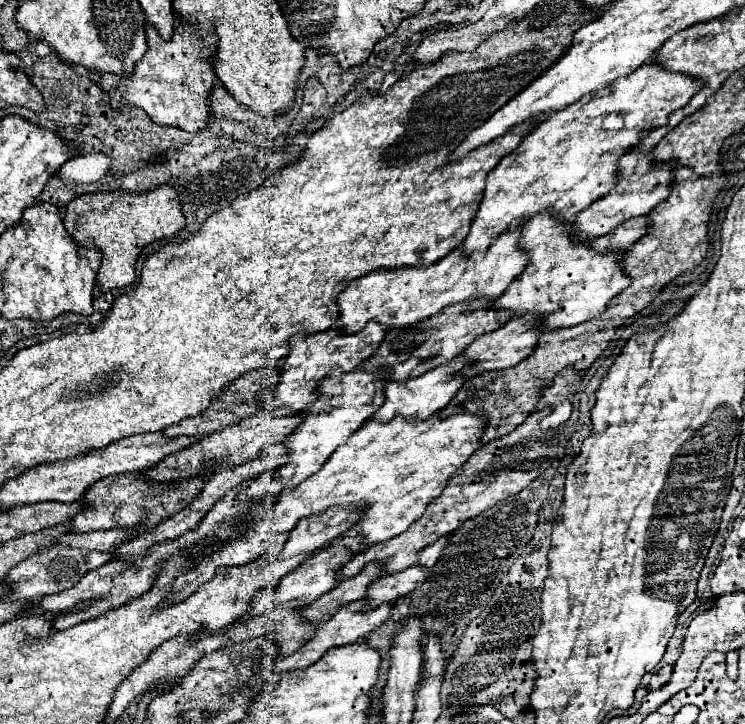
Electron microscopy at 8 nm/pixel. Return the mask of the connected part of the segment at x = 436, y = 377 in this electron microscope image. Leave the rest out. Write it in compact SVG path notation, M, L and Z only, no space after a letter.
M451 359L451 361L447 361L447 363L443 363L443 365L435 367L435 369L429 369L421 377L413 377L409 383L387 383L385 385L387 401L373 415L373 419L385 423L387 419L393 419L395 413L403 415L403 417L427 419L429 415L433 415L433 413L441 411L443 407L447 407L449 401L457 395L459 387L467 381L467 379L461 379L461 375L457 375L457 371L461 371L461 359Z

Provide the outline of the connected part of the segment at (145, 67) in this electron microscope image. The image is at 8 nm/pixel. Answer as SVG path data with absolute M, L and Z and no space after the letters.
M179 21L175 27L173 39L163 41L159 31L147 23L147 53L135 65L135 73L125 79L111 73L101 75L101 89L109 93L111 107L121 109L123 105L135 105L143 109L153 123L177 127L189 133L199 133L207 127L207 119L211 115L209 97L215 85L215 71L213 71L213 53L217 49L213 33L201 39L197 35L197 25L187 21Z

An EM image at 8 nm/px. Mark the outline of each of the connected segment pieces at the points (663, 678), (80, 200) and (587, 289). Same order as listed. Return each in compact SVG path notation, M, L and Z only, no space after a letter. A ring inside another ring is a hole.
M671 665L661 667L661 671L659 671L657 675L653 675L653 679L651 679L651 689L663 687L663 685L669 681L669 677L671 677ZM663 669L665 669L665 671L663 671Z
M157 187L143 195L133 193L93 193L75 197L63 217L63 225L79 247L93 247L101 251L101 267L97 271L99 291L121 289L135 279L135 261L139 253L135 247L145 247L153 241L169 239L185 227L185 217L173 187Z
M545 211L545 215L533 215L533 219L525 223L519 245L531 255L531 263L495 301L495 307L517 315L541 311L547 315L543 319L545 331L575 327L601 315L607 303L631 283L621 267L623 251L597 253L591 249L591 243L577 243L571 233L571 223L553 219L549 211Z

